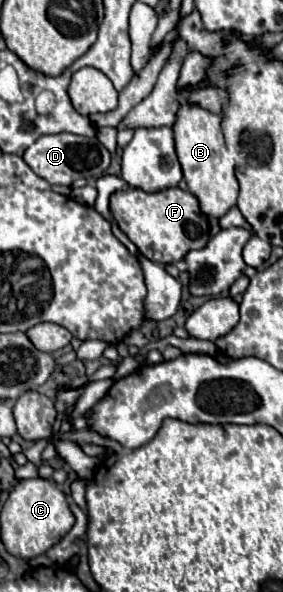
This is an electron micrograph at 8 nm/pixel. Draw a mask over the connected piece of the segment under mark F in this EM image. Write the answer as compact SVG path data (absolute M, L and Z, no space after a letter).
M128 188L126 192L112 194L110 210L120 230L138 246L140 254L156 264L180 262L190 250L202 250L210 240L208 218L202 214L198 200L182 188L168 188L154 194Z

